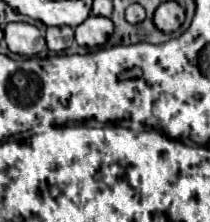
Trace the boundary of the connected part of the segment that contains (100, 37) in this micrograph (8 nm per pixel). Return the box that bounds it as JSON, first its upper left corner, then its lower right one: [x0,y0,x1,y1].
[76,16,114,48]

